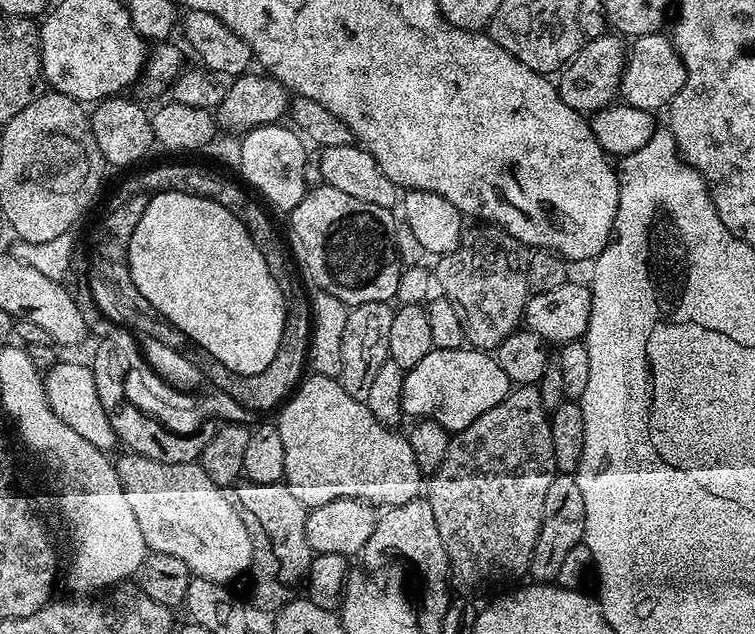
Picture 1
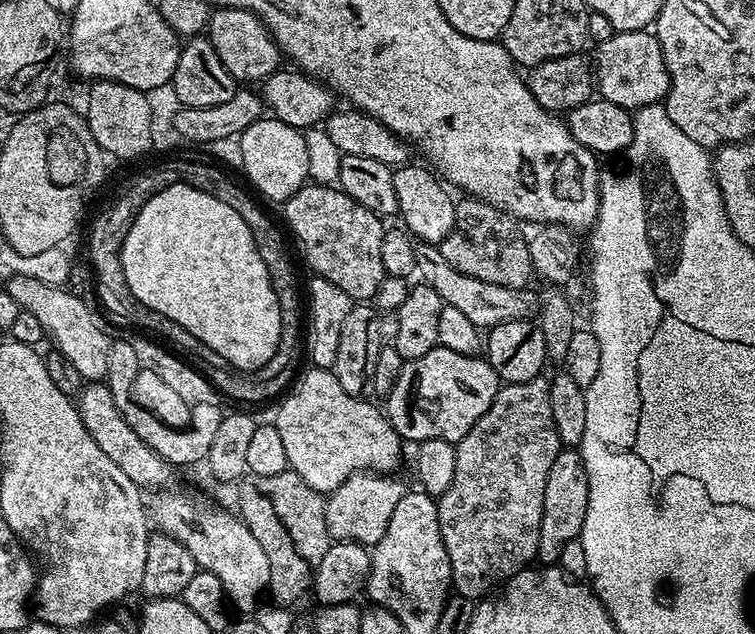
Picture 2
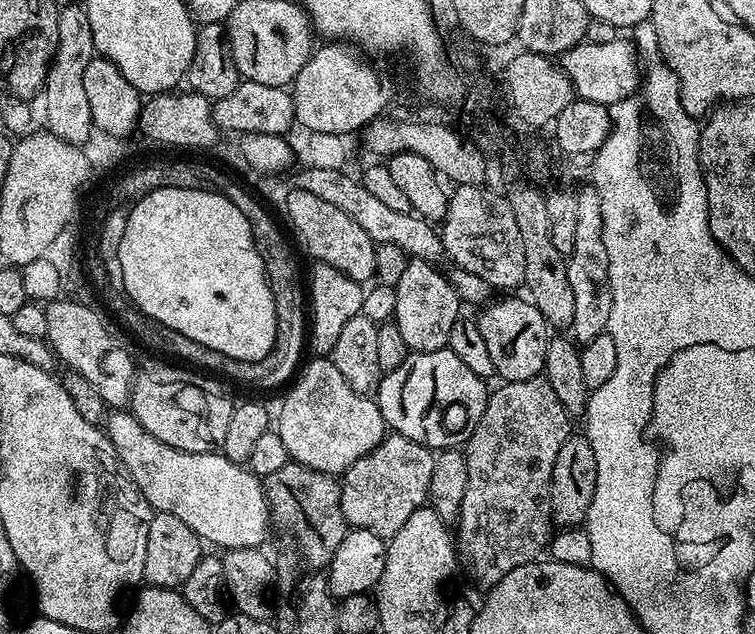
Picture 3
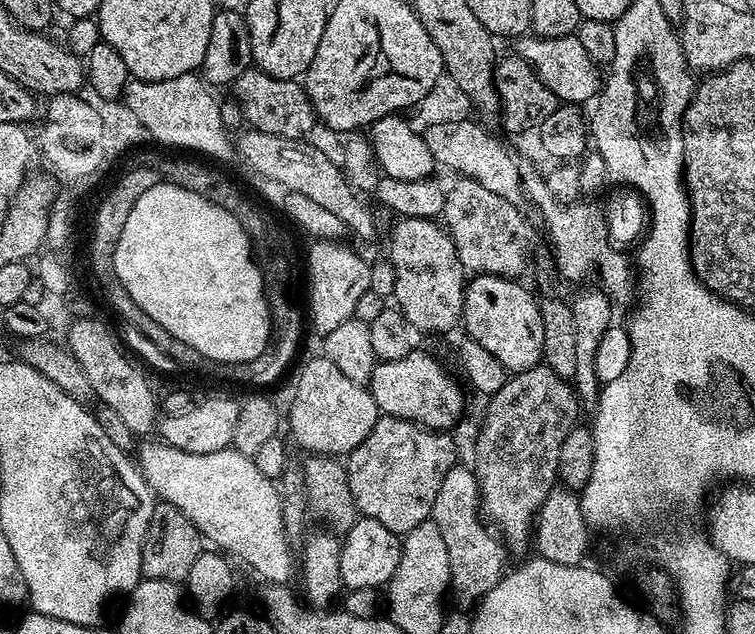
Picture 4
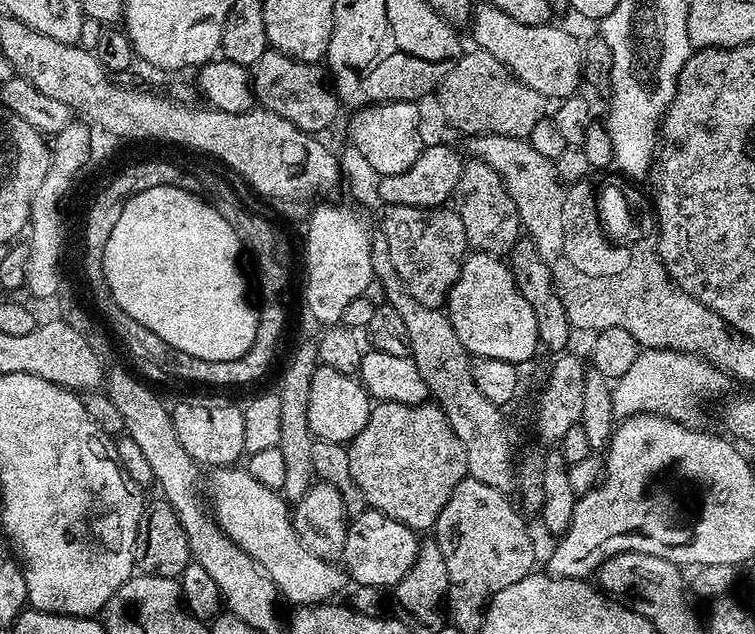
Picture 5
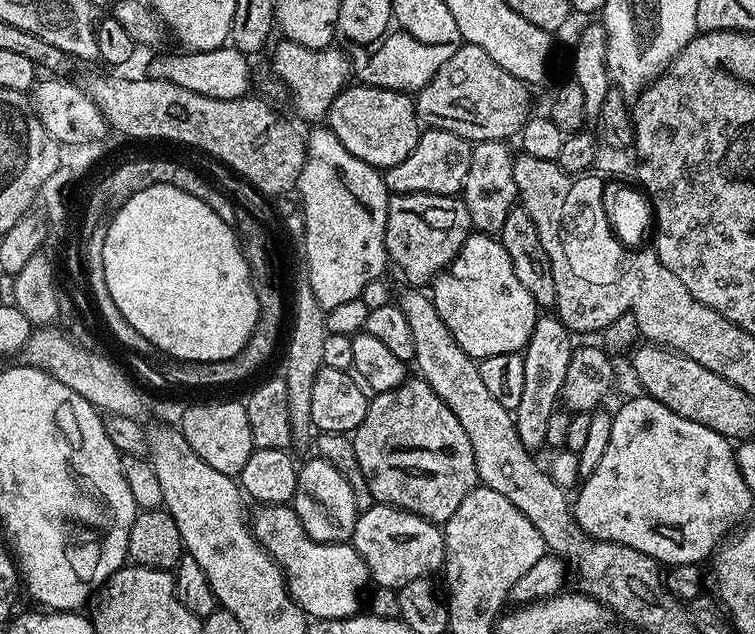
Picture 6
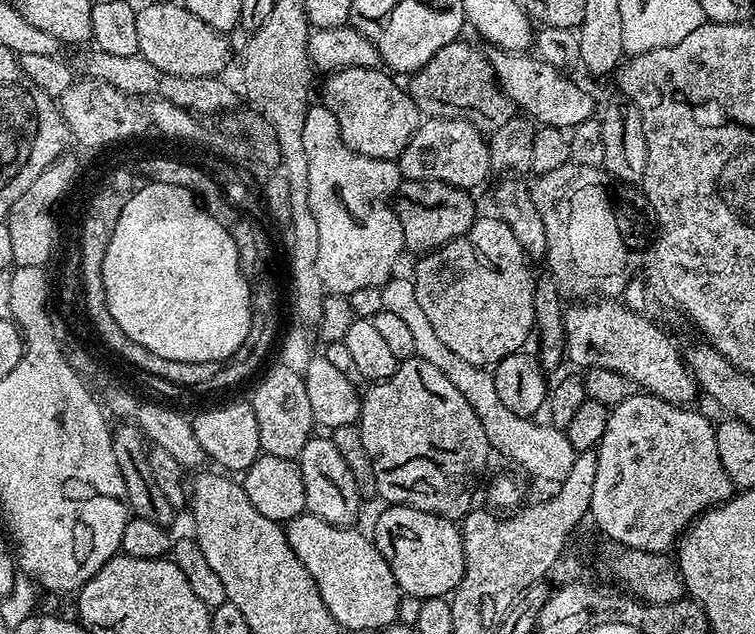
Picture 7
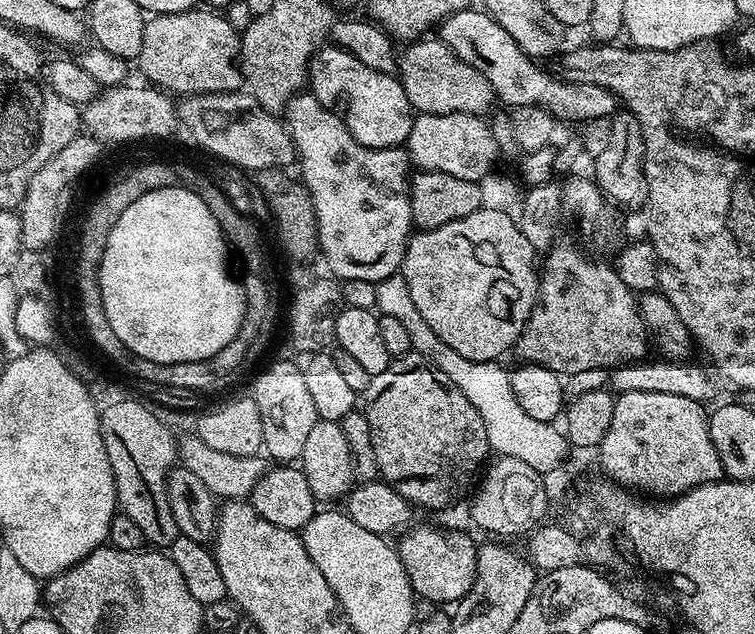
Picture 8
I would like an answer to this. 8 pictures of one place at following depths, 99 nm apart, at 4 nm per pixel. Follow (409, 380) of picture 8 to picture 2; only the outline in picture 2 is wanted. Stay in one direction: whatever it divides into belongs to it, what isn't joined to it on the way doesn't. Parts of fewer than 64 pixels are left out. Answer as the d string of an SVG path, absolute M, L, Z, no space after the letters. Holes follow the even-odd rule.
M355 472L342 486L331 492L326 500L326 526L329 537L333 541L349 540L355 544L374 546L386 534L386 526L390 526L390 517L402 502L406 485L392 474L378 472Z

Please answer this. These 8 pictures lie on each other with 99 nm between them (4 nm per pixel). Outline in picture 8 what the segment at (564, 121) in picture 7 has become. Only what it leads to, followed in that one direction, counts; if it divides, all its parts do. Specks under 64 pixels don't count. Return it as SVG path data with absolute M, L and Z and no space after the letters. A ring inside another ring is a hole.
M479 7L452 12L445 20L440 21L438 31L438 38L443 44L458 58L462 58L462 62L474 66L474 70L478 70L478 74L482 74L482 78L490 82L495 99L499 103L501 100L508 104L504 106L509 109L538 106L560 122L609 118L617 111L618 97L610 90L593 84L575 84L559 75L551 76L546 69L539 68L536 65L539 63L521 50L518 42L514 42L514 38L510 38L510 34L506 34L506 30L498 26L496 19Z

